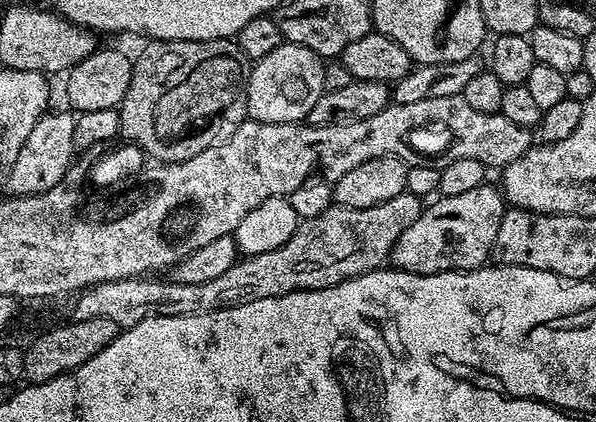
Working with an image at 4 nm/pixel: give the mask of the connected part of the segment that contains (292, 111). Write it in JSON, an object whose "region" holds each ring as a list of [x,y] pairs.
{"region":[[[288,42],[275,46],[275,50],[271,50],[271,54],[267,54],[267,58],[256,61],[248,69],[243,103],[243,108],[249,111],[246,112],[248,119],[272,124],[296,124],[304,121],[311,114],[311,108],[315,106],[315,102],[318,102],[320,96],[326,92],[323,82],[325,65],[326,61],[322,57],[316,56],[311,50],[307,50],[307,46]]]}

